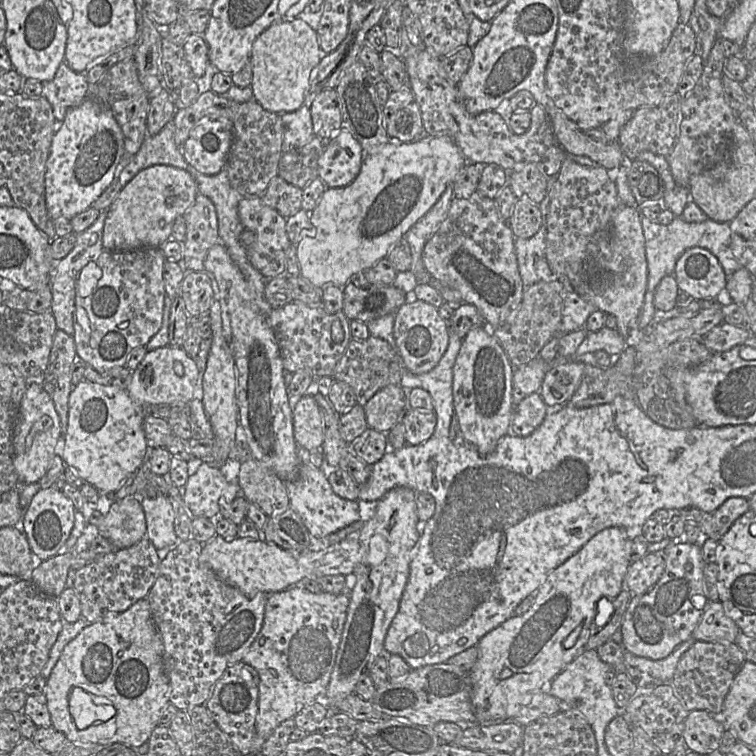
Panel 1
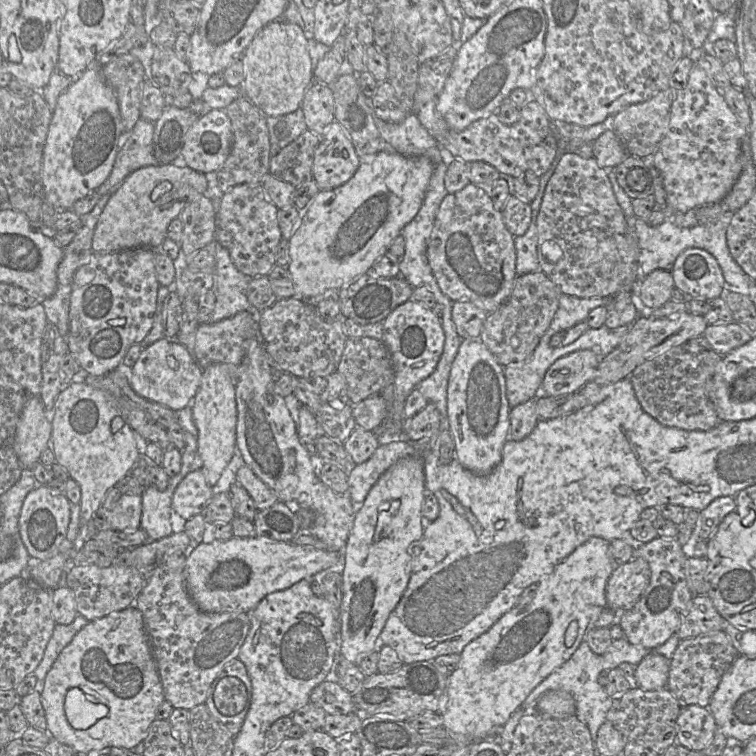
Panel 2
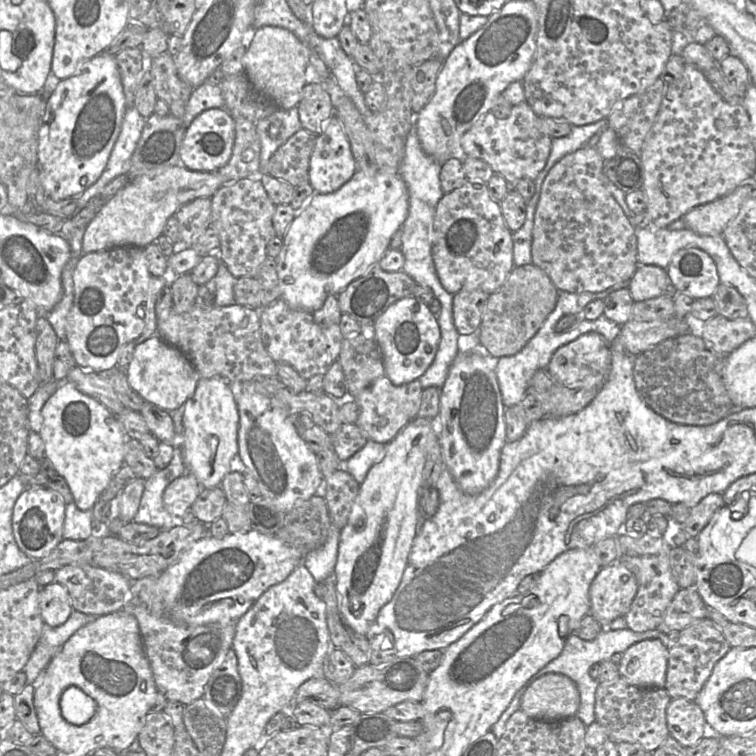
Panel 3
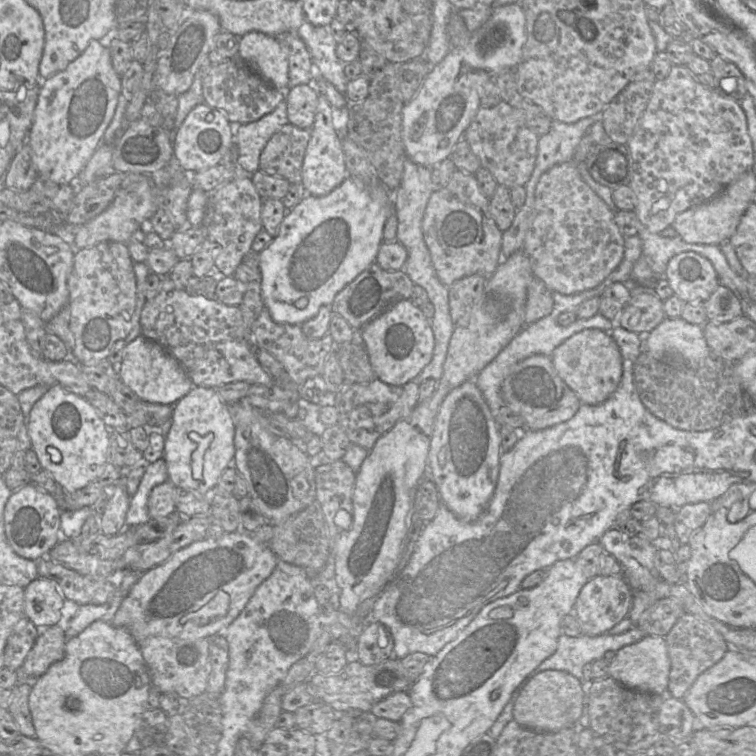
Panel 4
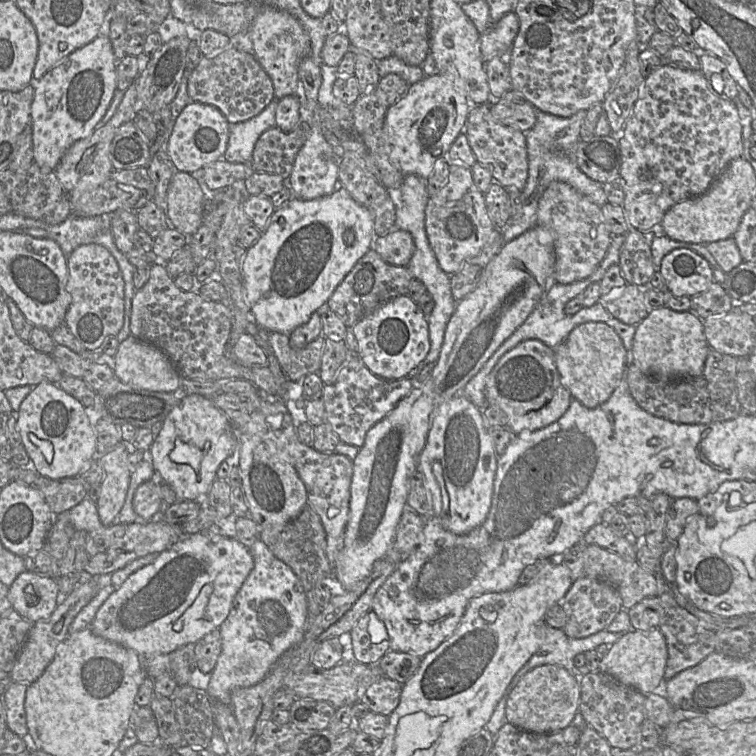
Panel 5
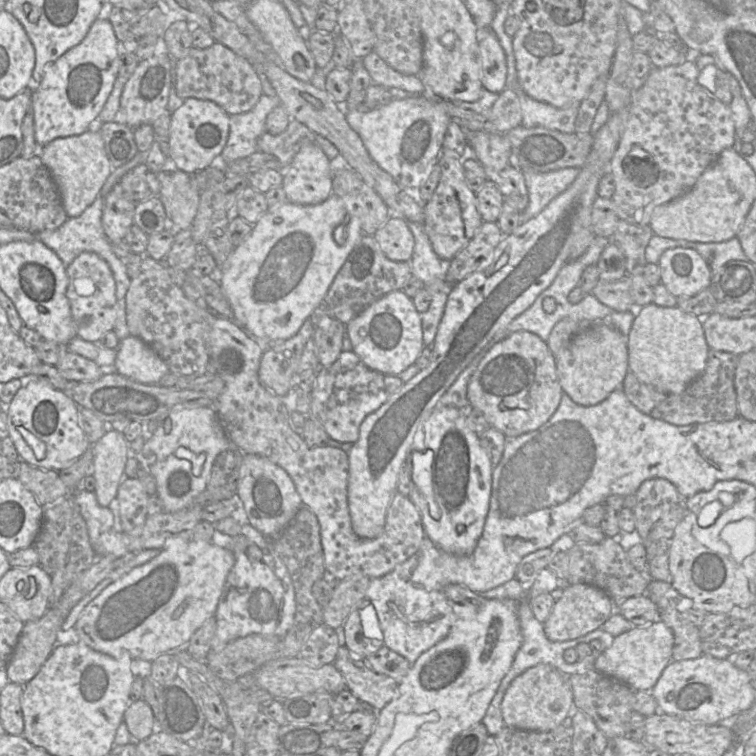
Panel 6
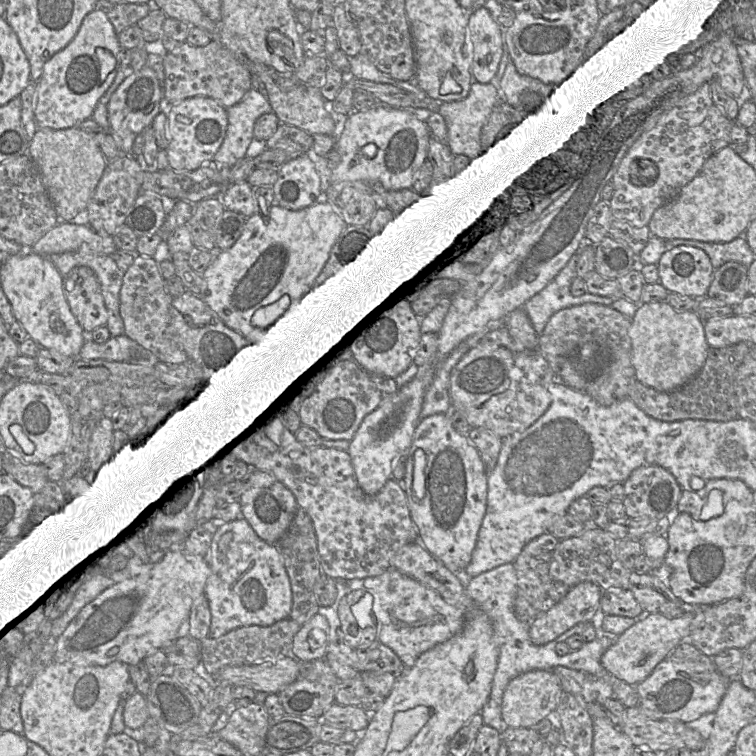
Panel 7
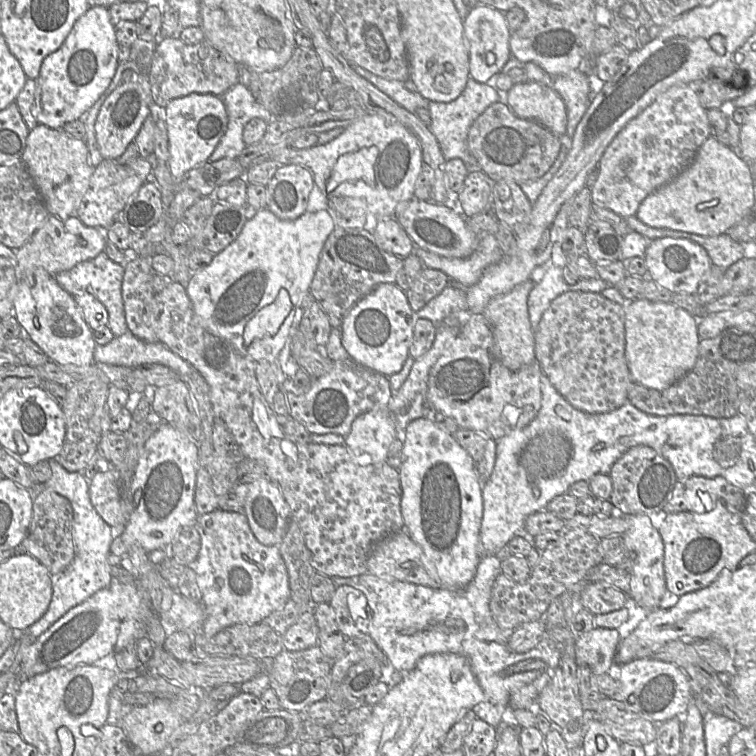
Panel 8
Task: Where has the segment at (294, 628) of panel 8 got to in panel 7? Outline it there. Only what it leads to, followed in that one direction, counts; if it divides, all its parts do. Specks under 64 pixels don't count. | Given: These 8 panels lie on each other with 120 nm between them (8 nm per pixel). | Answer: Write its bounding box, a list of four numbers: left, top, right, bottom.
[290,614,330,662]

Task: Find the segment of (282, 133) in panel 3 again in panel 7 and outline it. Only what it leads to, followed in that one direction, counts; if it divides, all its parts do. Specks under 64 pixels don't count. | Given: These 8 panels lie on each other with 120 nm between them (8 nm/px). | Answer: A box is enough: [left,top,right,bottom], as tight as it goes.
[213,88,273,167]

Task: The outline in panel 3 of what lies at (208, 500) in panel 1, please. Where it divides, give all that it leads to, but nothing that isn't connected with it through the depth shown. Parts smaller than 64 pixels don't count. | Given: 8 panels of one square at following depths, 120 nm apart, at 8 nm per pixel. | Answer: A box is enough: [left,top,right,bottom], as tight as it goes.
[163,472,203,517]

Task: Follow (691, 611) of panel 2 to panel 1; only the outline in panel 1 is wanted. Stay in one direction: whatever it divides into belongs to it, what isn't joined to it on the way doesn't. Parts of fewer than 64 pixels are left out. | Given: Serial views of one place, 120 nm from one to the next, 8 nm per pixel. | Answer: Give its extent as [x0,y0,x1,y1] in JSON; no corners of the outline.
[692,601,740,642]

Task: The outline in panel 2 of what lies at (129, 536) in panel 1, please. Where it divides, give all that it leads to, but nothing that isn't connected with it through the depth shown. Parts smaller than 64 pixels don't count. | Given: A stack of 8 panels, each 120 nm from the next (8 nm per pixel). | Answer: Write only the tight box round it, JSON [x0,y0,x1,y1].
[109,494,142,531]

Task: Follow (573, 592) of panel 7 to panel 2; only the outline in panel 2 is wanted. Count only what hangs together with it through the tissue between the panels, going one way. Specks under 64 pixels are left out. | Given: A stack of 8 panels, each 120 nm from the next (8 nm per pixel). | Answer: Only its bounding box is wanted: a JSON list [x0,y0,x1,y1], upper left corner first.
[606,557,650,611]

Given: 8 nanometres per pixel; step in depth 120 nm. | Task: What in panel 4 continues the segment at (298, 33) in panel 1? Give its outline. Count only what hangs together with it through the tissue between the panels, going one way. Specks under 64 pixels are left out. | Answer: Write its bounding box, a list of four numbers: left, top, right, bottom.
[239,32,291,91]

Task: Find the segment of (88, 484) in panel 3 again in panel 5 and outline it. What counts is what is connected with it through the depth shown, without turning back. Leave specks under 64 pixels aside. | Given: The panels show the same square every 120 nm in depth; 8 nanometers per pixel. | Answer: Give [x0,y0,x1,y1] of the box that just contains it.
[16,381,96,479]

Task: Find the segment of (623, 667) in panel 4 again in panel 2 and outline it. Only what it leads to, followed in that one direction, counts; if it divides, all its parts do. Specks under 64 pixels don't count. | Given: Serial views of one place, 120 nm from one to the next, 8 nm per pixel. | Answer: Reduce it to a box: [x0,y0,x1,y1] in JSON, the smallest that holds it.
[634,652,669,691]

